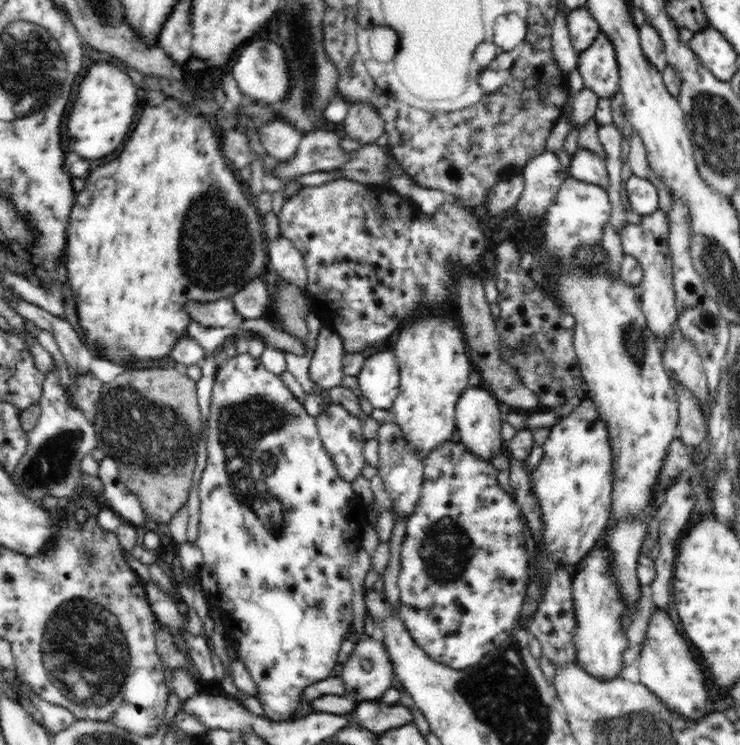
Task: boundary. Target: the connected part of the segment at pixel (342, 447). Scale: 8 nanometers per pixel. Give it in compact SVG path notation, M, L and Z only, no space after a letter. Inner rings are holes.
M328 400L324 410L315 419L320 439L340 478L346 482L354 482L358 476L361 476L362 468L366 466L362 450L367 440L363 436L362 421L352 416L341 404L334 404Z

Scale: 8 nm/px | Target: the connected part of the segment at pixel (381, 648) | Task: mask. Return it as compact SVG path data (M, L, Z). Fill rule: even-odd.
M378 634L360 638L348 660L343 663L341 675L345 684L343 696L350 699L350 702L374 701L379 699L392 686L393 666L388 651L386 651L386 647L379 639Z

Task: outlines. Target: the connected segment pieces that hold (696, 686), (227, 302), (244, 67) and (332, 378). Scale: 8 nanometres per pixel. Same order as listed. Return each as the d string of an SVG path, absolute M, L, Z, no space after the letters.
M656 608L650 615L642 650L640 650L639 675L640 682L647 686L669 709L688 717L688 719L696 720L713 712L714 703L710 690L706 686L702 668L690 653L690 646L686 644L686 640L682 638L680 632L676 629L676 625L670 619L668 610L664 611L664 609Z
M220 298L215 302L187 303L185 312L193 322L206 328L227 327L237 315L236 308L230 298Z
M250 40L243 44L233 56L228 68L236 79L238 89L242 95L252 97L256 101L274 104L289 98L290 73L282 47L278 48L274 42L264 42L264 40Z
M324 324L317 338L314 354L310 360L309 377L316 384L316 391L324 393L338 386L344 378L346 351L336 331Z

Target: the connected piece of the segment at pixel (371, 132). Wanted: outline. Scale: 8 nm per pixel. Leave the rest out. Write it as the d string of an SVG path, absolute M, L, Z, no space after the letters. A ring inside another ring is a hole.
M355 101L349 105L348 116L343 120L347 138L357 140L360 144L374 144L385 133L383 118L371 104Z

